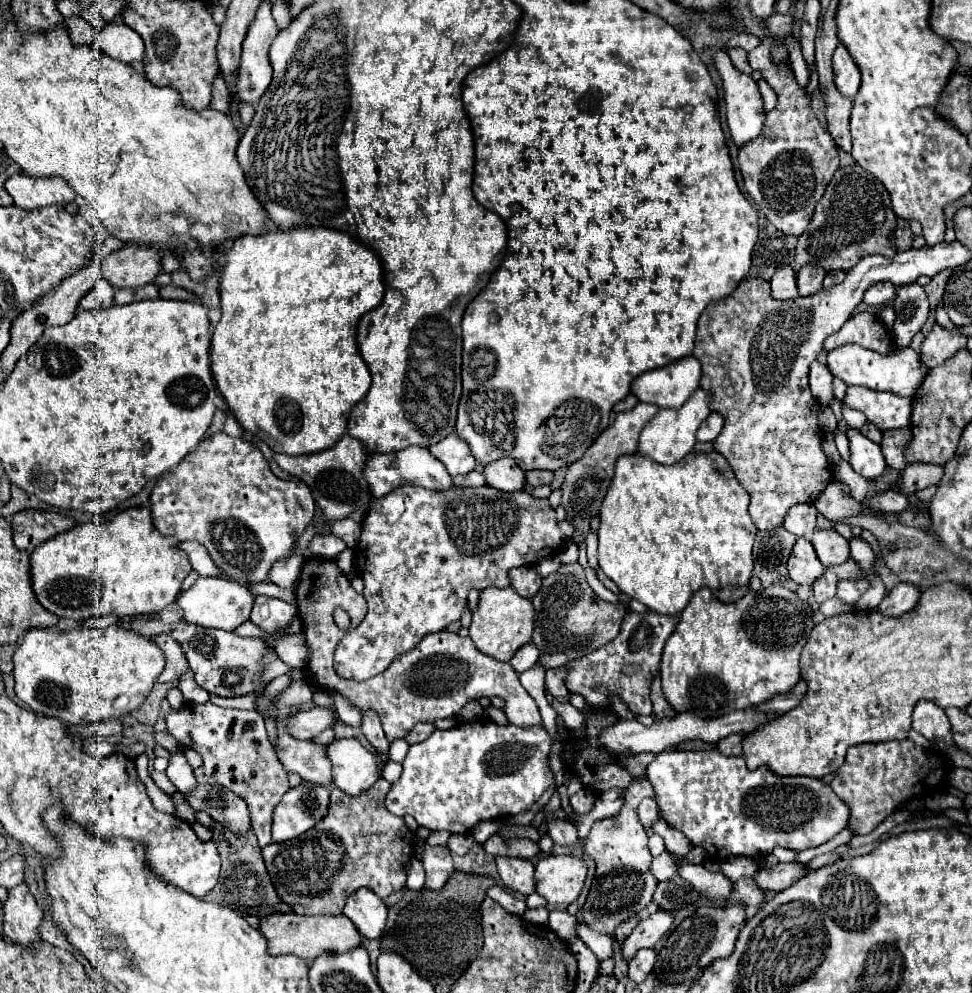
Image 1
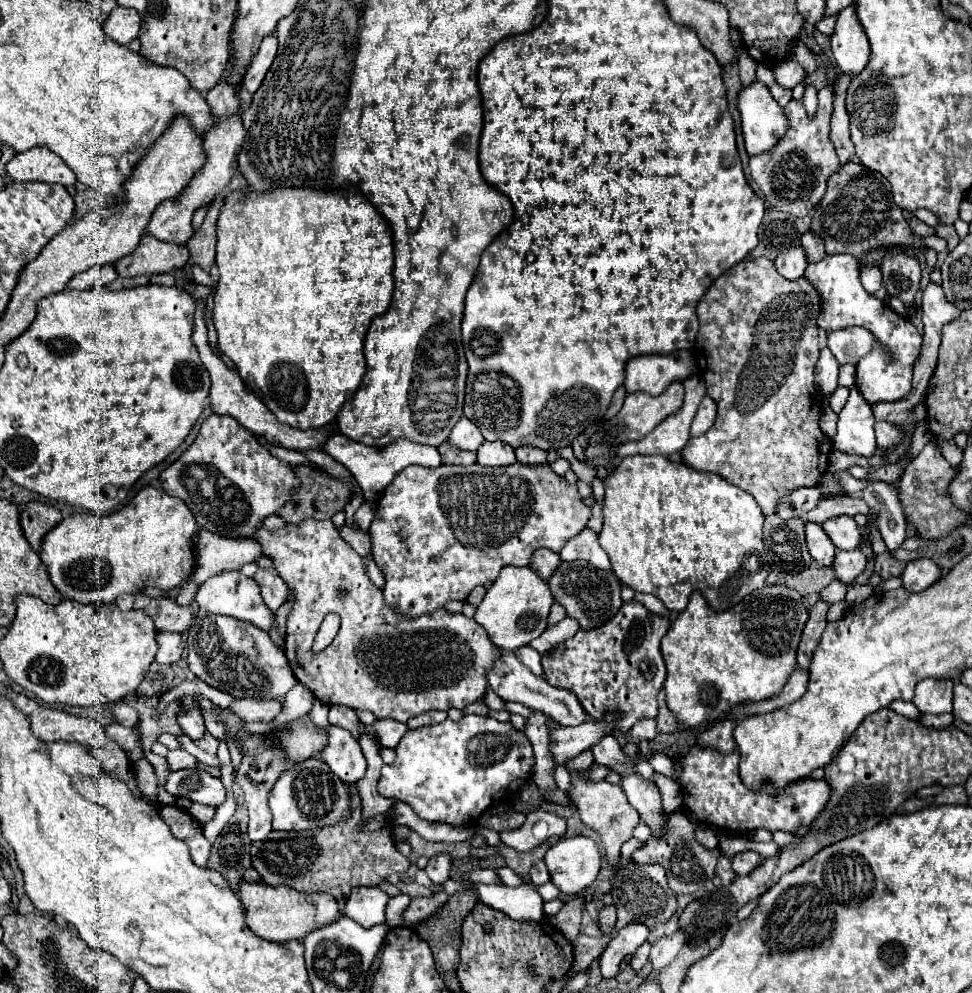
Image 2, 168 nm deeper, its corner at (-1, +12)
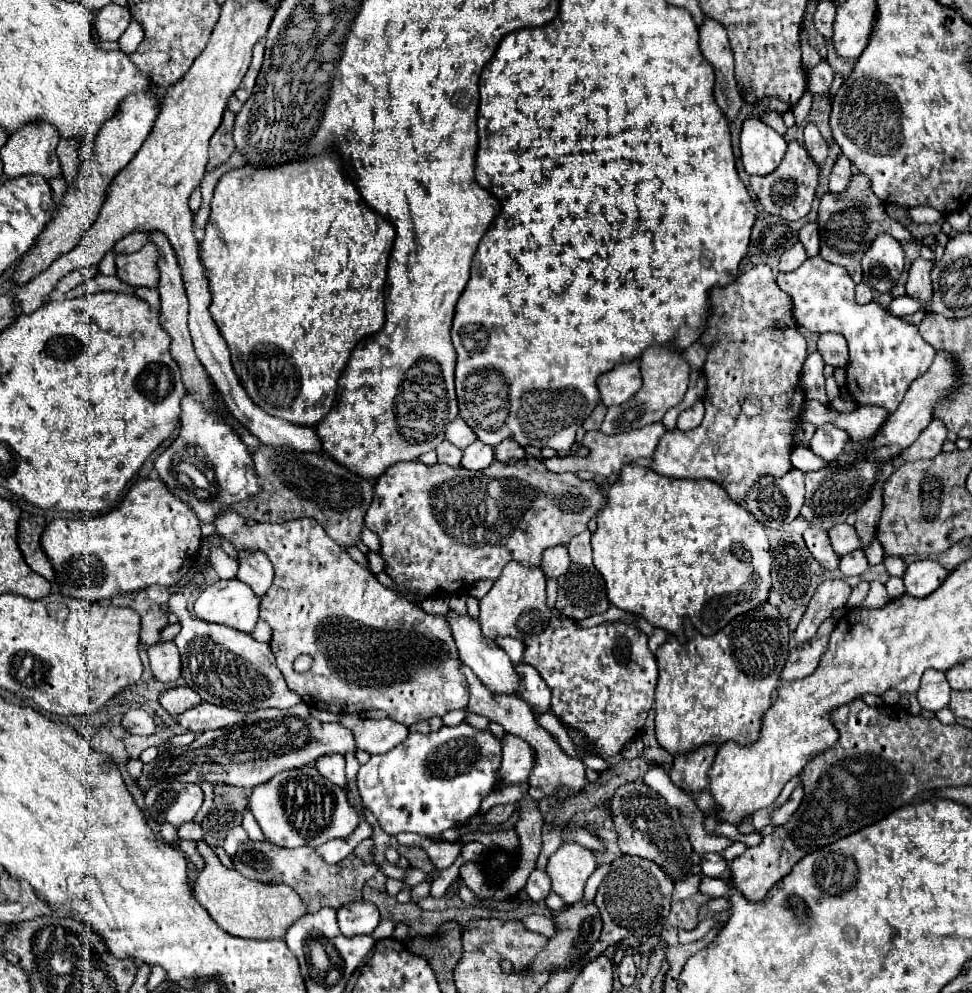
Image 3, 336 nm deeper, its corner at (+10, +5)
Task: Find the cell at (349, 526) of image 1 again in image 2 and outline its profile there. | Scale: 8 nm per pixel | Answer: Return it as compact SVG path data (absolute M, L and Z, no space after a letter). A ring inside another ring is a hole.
M362 503L362 507L354 513L354 521L362 531L368 531L372 519L374 519L374 509L370 503Z

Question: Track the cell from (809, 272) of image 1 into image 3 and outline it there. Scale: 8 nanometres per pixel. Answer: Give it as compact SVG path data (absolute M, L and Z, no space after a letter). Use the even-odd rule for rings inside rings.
M809 222L799 230L799 242L805 246L809 258L819 254L819 228L817 228L817 222Z

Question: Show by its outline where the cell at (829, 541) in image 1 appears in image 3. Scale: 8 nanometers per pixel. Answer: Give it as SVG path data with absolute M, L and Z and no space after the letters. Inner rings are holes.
M839 524L835 528L829 530L829 538L831 538L831 546L839 556L845 556L857 548L861 548L861 540L855 532L853 526L849 524Z

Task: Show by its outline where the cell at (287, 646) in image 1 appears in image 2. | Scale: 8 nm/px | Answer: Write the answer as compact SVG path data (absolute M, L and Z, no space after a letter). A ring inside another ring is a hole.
M230 571L230 573L218 573L210 577L210 581L202 583L194 595L194 601L200 609L208 613L218 613L218 615L230 615L234 619L248 621L256 627L262 627L264 631L270 631L272 627L272 611L264 605L260 597L260 589L254 583L254 579L246 577L242 571Z

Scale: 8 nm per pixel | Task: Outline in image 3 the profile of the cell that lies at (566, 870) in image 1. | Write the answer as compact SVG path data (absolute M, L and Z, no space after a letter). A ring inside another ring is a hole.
M565 842L547 864L547 874L553 884L553 892L559 894L567 904L575 904L583 898L587 878L595 872L597 858L591 850L577 842Z

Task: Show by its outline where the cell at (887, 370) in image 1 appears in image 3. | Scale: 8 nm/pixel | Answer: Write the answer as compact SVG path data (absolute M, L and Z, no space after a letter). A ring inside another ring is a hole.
M821 334L817 340L817 350L829 366L845 366L847 364L847 342L841 334Z

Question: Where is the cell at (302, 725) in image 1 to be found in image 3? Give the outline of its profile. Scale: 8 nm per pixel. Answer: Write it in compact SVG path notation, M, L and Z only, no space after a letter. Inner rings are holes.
M201 700L197 706L185 710L179 716L179 724L191 732L207 732L207 730L215 730L215 728L225 728L225 726L233 726L237 722L243 722L243 714L237 710L229 710L229 708L221 708L215 704L209 704L205 700Z

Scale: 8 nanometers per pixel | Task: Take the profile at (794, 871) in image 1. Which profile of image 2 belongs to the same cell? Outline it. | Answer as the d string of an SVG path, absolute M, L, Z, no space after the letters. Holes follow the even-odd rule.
M744 851L734 855L732 859L732 869L736 871L736 875L748 875L752 873L758 865L762 863L762 855L756 851Z

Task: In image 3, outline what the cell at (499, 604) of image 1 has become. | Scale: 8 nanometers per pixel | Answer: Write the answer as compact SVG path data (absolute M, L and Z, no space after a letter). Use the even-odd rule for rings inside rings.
M511 560L511 564L507 564L501 576L495 580L489 594L479 600L479 606L481 606L479 622L481 622L483 634L491 640L501 636L523 640L527 636L543 632L543 628L547 628L553 616L553 610L547 606L545 580L547 578L539 566L523 568L523 564L515 564L515 560Z

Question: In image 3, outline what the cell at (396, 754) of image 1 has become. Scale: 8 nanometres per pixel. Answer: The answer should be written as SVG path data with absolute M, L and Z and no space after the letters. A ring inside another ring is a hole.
M345 714L341 724L353 728L357 734L357 748L369 754L381 754L395 748L409 736L409 728L405 724L395 724L389 718L385 720L365 720L361 722L355 714Z

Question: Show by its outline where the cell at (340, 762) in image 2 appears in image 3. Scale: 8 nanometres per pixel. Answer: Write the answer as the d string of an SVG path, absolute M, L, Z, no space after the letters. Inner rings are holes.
M325 754L317 760L317 770L337 786L345 786L345 756Z

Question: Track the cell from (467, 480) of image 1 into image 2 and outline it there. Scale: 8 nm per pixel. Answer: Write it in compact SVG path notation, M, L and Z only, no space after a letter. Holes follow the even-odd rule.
M448 441L438 445L438 451L442 455L442 461L448 465L474 465L476 463L476 453L460 451L460 449L448 445Z

